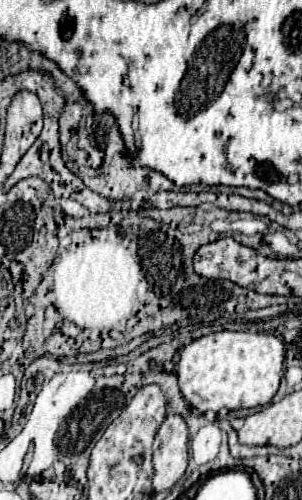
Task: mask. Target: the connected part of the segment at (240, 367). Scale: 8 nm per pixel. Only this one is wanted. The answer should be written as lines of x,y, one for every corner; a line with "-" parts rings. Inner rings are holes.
228,330
208,334
190,342
180,352
180,362
176,364
180,392
186,402
202,412
266,406
278,392
284,376
284,358
284,342
272,334

